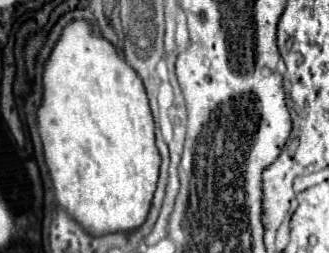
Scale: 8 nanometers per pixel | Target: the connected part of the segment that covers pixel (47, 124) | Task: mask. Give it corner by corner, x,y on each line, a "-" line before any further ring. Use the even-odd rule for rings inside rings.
71,20
63,28
57,44
53,46
53,50
45,62
45,68
43,68
43,100
41,100
41,106
37,110
37,126
39,126
39,136
43,140
45,162
47,162
51,180
53,180
57,204
61,208
65,208
85,228
85,232
91,232
93,236
101,236
101,234
119,232
119,230
127,232
127,230
133,230
133,228
143,224
143,220
149,212
149,206
151,206
151,198
153,198
153,192
157,186
157,176
159,176
159,164
161,164
161,156
159,156
157,146
155,146
155,126
153,126
153,116
149,110
149,100
147,100
143,82
137,76
137,72
127,64
127,60
117,50
117,46
111,44
107,38
103,38
97,32
97,26
91,20

